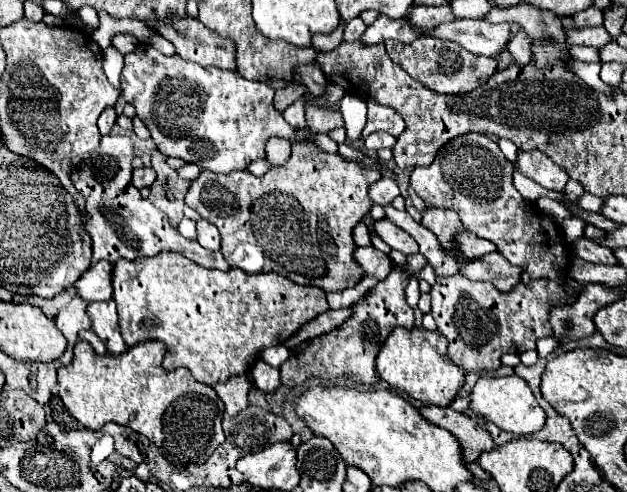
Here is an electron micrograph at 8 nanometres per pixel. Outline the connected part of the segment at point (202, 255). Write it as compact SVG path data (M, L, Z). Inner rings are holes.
M106 135L100 139L100 147L90 153L88 159L72 167L72 183L80 195L84 195L84 211L88 215L86 229L94 241L94 255L90 267L100 259L116 263L118 259L134 261L138 257L154 257L162 251L176 251L194 261L200 267L230 271L230 265L220 251L208 251L198 241L184 239L170 227L168 217L156 209L148 199L140 197L140 191L130 183L132 173L132 139L122 135Z

